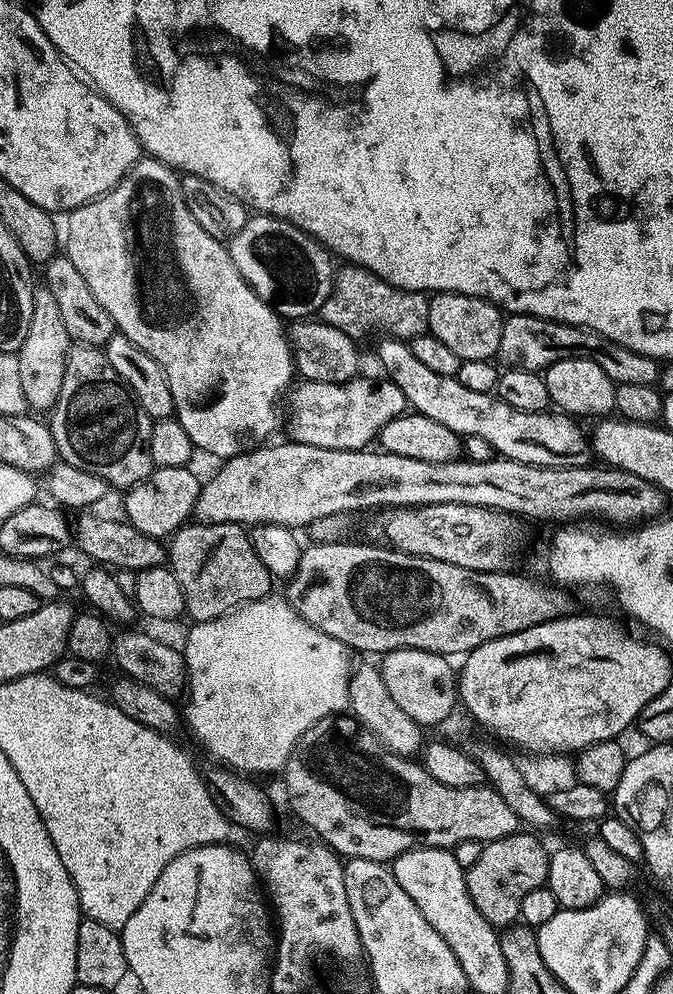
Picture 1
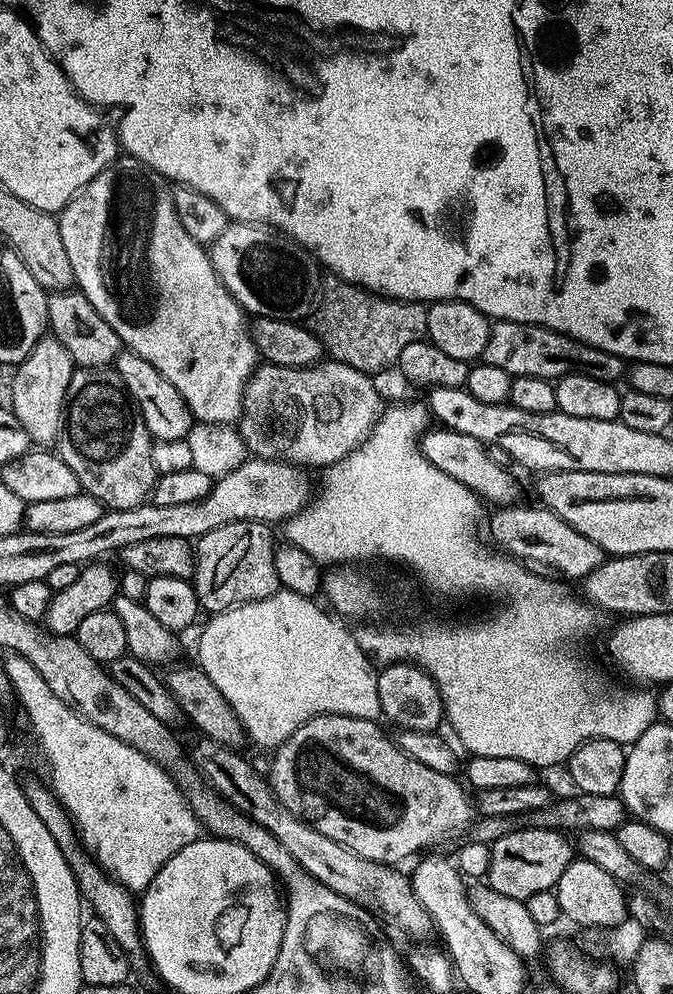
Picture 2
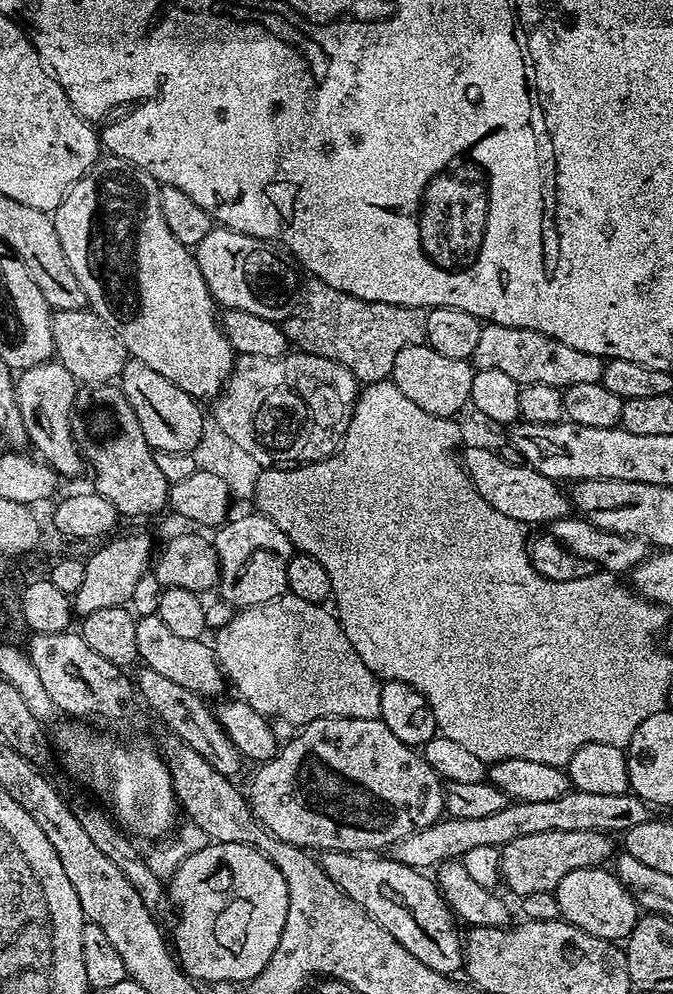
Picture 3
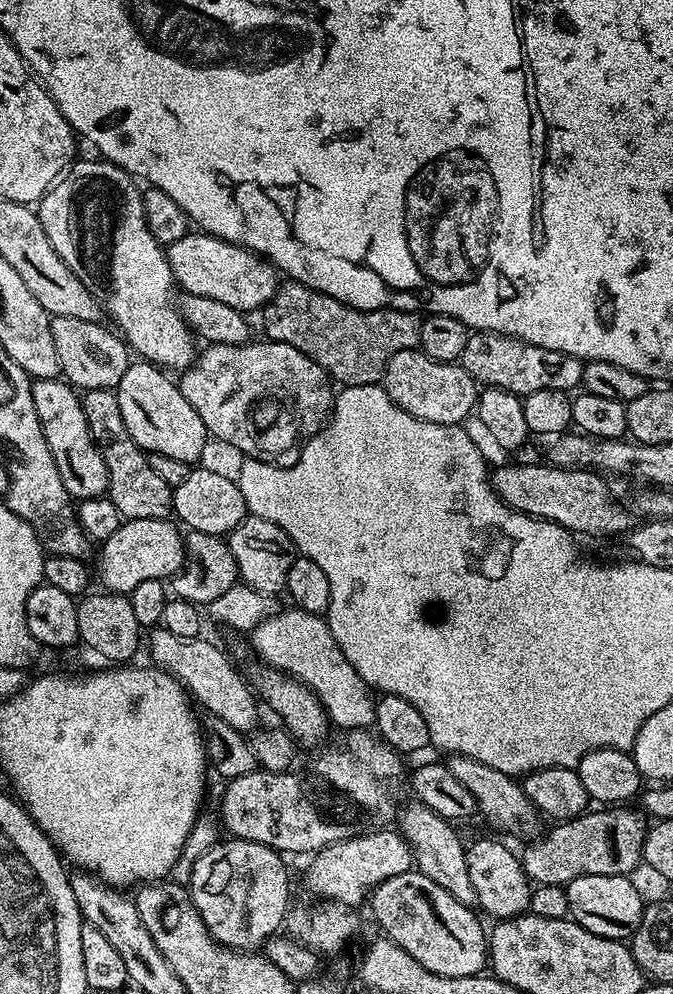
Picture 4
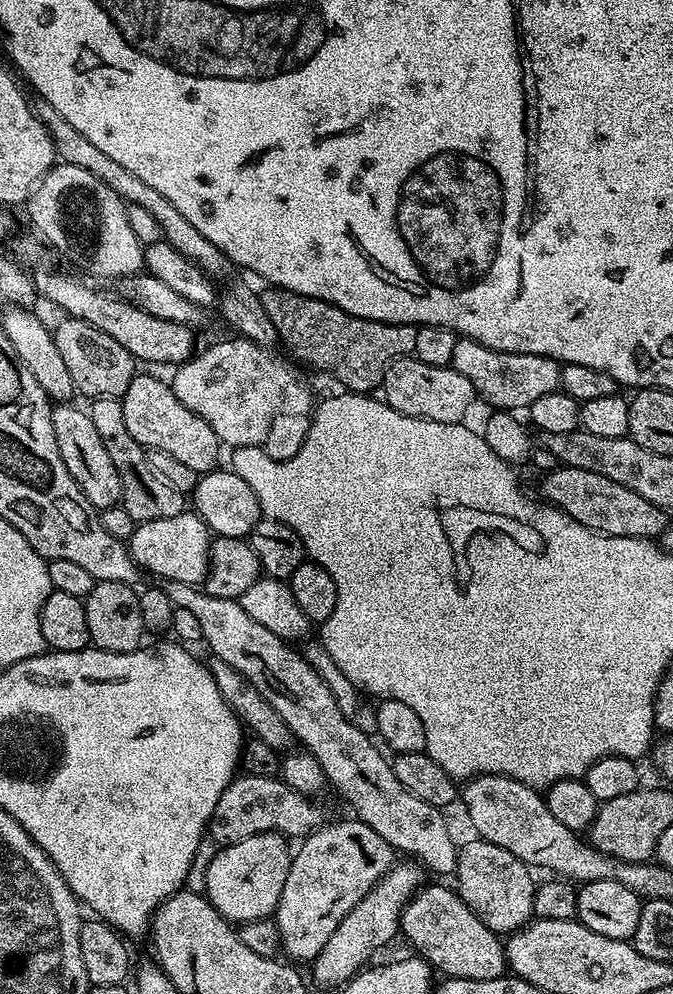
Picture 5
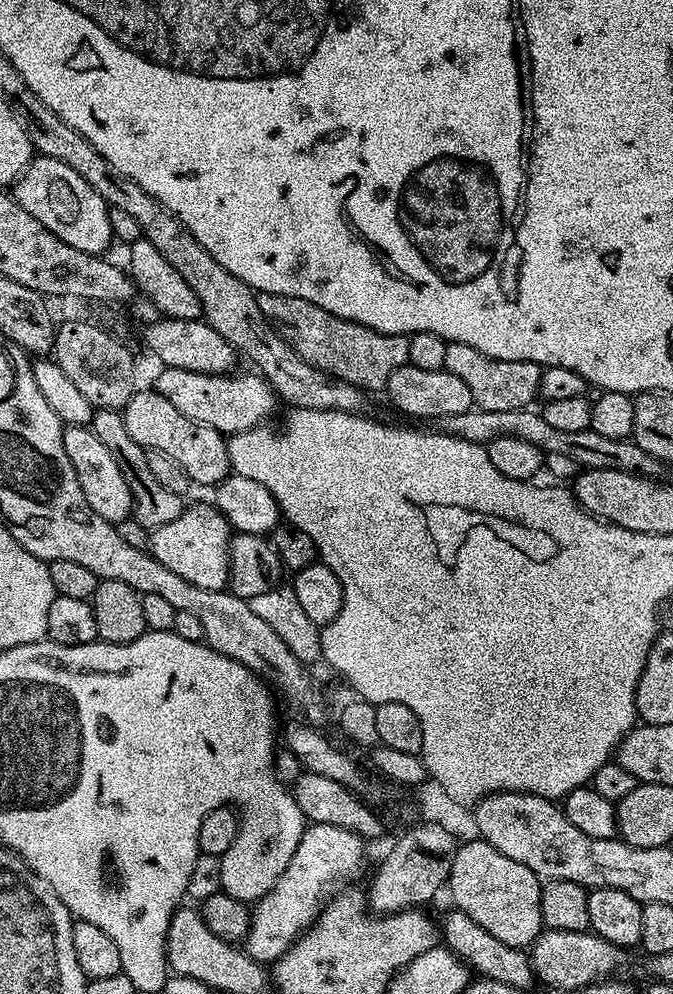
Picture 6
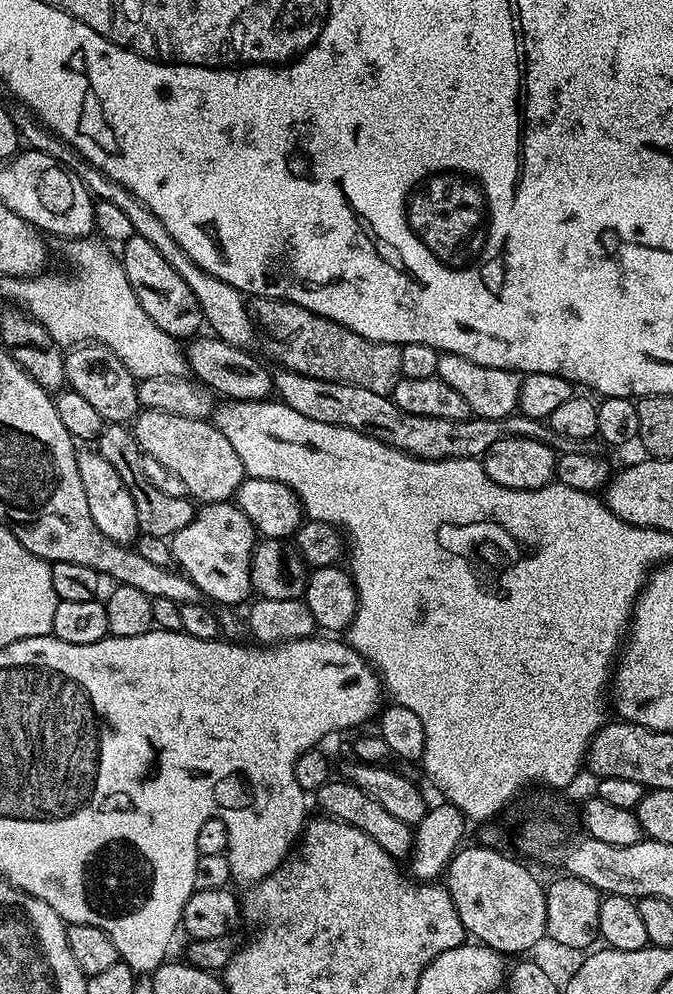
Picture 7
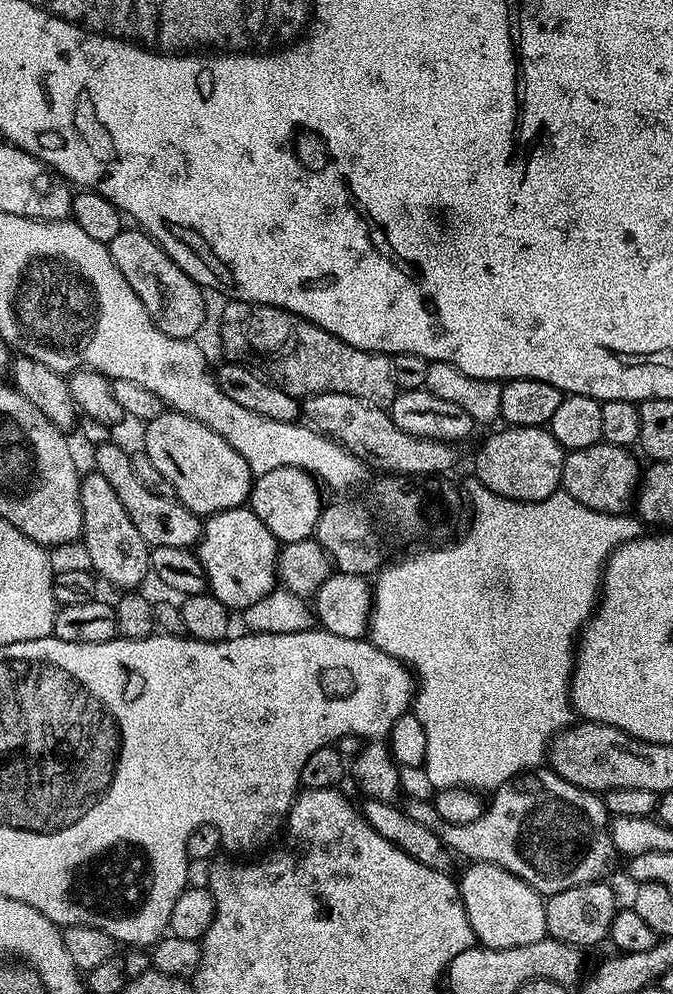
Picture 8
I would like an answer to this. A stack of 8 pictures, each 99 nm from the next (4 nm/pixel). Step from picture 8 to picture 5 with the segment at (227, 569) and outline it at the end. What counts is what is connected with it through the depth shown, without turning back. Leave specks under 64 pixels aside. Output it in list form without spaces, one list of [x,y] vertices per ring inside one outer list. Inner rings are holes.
[[[185,510],[174,518],[158,518],[154,522],[137,523],[134,534],[126,542],[128,553],[136,567],[145,573],[153,572],[164,582],[186,582],[199,585],[208,572],[210,533],[204,520],[195,511]]]

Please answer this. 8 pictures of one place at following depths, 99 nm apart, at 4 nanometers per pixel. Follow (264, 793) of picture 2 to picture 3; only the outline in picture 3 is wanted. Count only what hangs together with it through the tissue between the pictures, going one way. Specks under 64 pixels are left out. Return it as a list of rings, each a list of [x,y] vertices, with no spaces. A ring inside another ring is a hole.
[[[328,850],[319,857],[324,873],[340,887],[358,906],[362,906],[418,962],[430,966],[430,970],[444,975],[455,975],[456,970],[463,967],[463,939],[458,934],[457,921],[451,913],[451,908],[431,879],[428,880],[423,871],[408,868],[393,858],[387,860],[372,860],[376,858],[361,858],[350,852]]]

